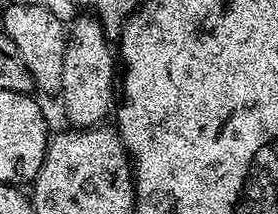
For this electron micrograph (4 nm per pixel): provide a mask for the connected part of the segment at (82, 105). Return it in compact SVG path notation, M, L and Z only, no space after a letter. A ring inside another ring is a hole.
M77 16L72 19L71 29L68 31L68 34L67 34L67 41L65 43L65 55L63 56L63 84L61 85L61 92L59 95L60 101L61 100L65 101L65 114L67 117L69 117L68 125L73 128L84 128L87 126L96 126L99 123L102 123L105 119L108 119L108 118L105 118L108 116L108 114L110 117L111 107L114 105L114 102L115 102L115 94L113 98L113 62L115 66L114 47L113 47L113 50L111 47L109 47L110 39L107 37L105 30L101 27L101 22L96 18L96 16L84 16L85 18L81 18L81 17L82 16Z

